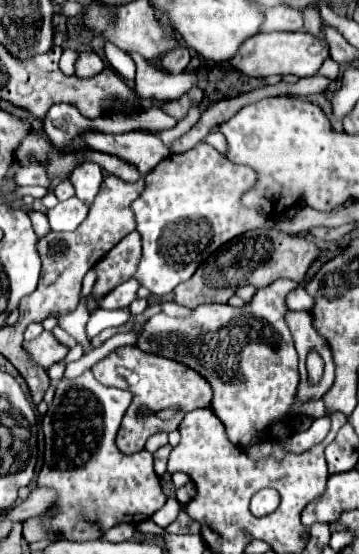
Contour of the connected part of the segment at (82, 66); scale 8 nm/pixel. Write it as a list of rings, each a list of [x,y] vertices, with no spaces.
[[[81,53],[75,61],[75,77],[79,79],[89,79],[93,77],[95,73],[103,71],[103,61],[97,53]]]

